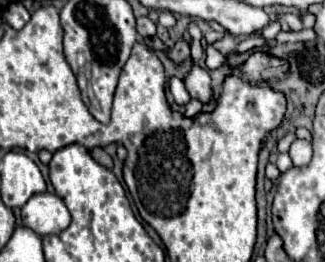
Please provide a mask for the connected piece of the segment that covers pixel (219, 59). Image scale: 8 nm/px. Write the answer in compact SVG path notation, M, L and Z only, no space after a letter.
M208 45L206 51L206 65L209 69L218 69L228 60L225 54L220 53L212 45Z

